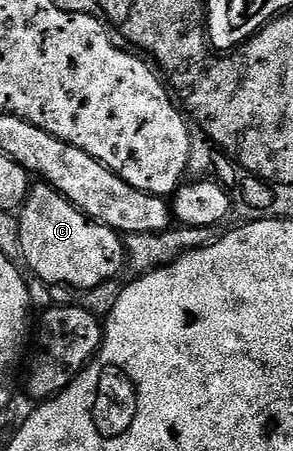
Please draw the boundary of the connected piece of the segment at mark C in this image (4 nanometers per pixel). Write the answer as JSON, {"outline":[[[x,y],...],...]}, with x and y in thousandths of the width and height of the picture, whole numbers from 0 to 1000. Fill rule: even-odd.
{"outline":[[[130,404],[106,415],[102,435],[89,443],[85,452],[75,455],[68,463],[68,477],[58,481],[65,492],[65,514],[68,514],[68,545],[72,545],[72,574],[89,576],[85,592],[119,603],[137,619],[147,621],[157,634],[174,634],[181,630],[222,630],[229,641],[253,643],[311,643],[317,639],[334,639],[348,627],[362,625],[369,619],[399,614],[406,605],[420,601],[423,588],[430,583],[430,543],[423,539],[420,525],[406,517],[392,514],[386,506],[355,501],[352,497],[331,497],[321,488],[304,488],[283,470],[273,468],[259,457],[246,457],[246,448],[232,448],[218,437],[201,430],[177,410],[154,404]]]}

